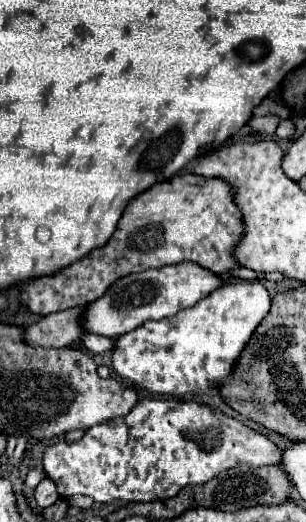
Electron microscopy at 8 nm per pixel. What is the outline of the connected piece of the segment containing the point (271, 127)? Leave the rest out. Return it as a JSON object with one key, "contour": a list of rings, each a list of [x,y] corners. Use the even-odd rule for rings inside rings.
{"contour":[[[265,115],[265,117],[255,117],[249,123],[257,133],[267,133],[267,135],[275,135],[275,129],[279,125],[279,117],[275,115]]]}

